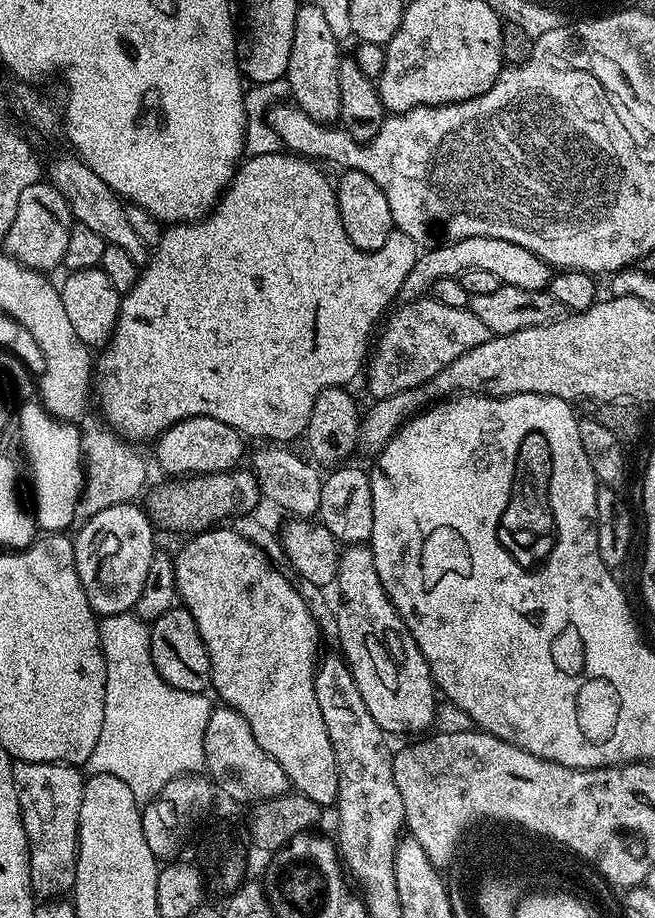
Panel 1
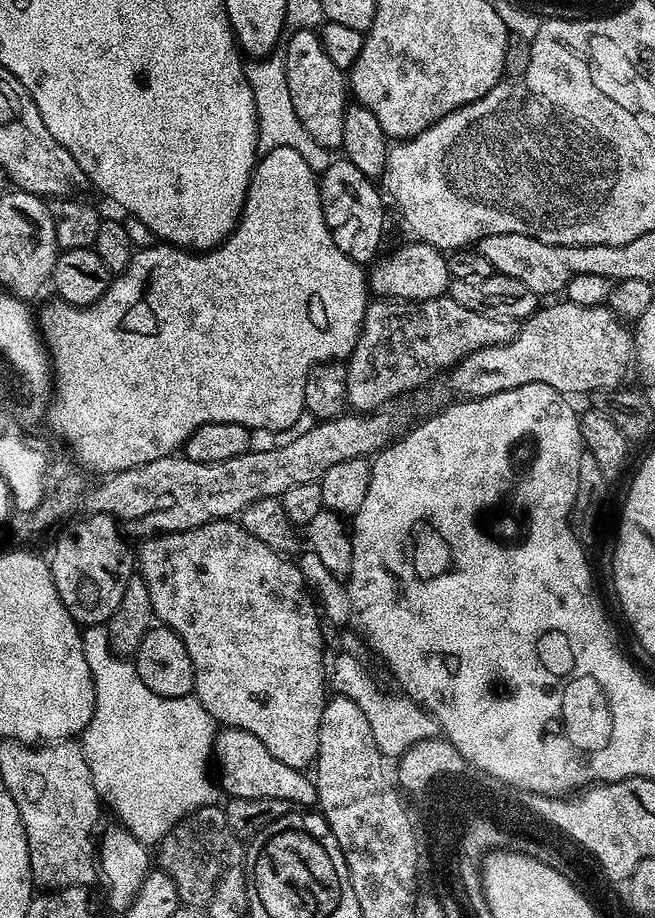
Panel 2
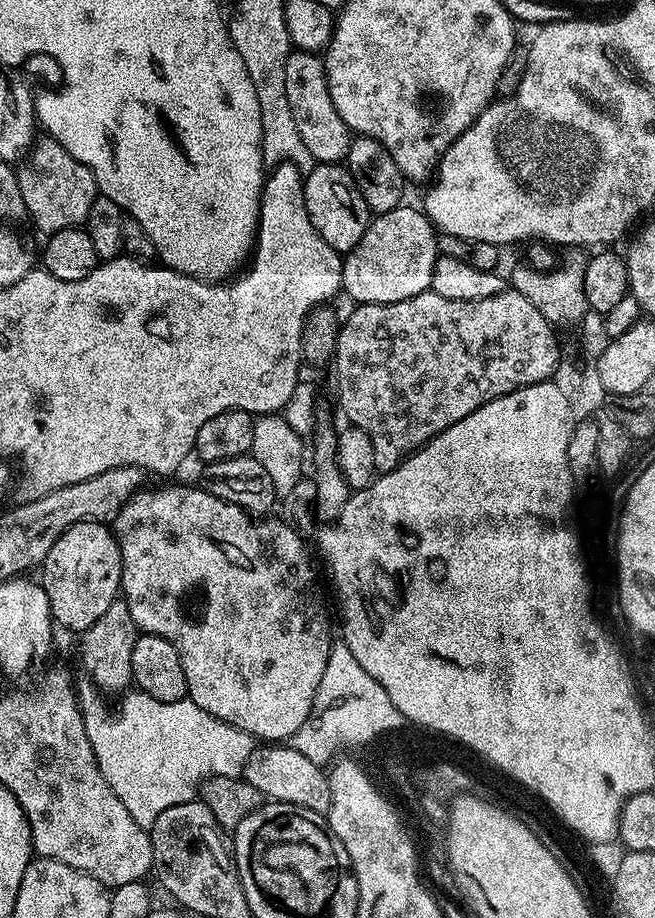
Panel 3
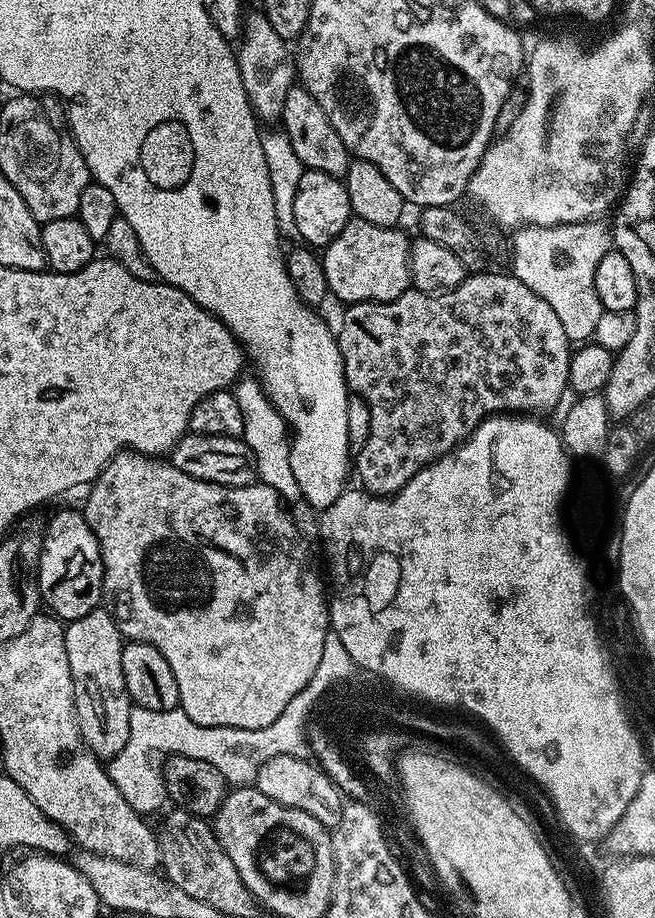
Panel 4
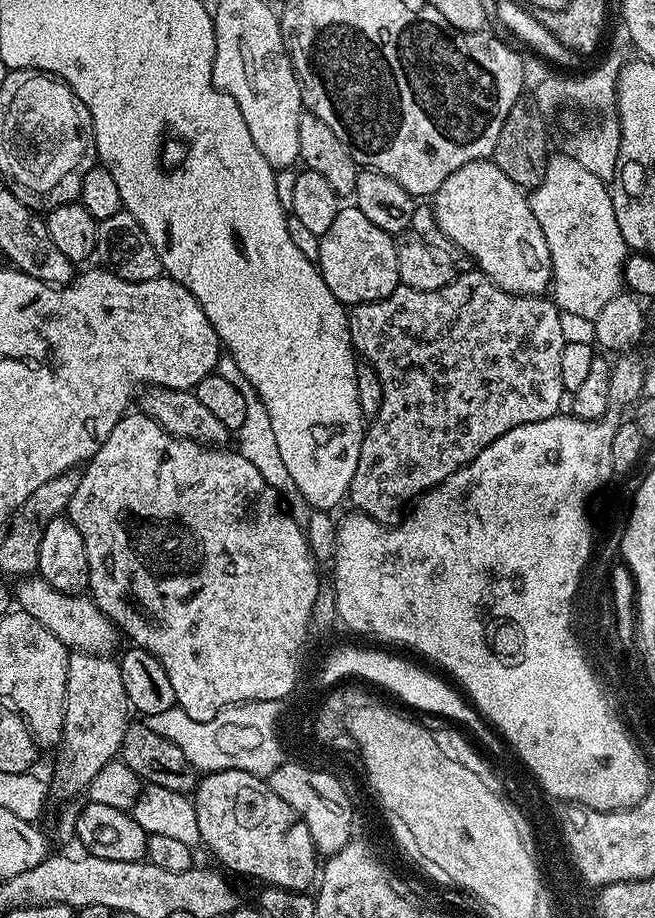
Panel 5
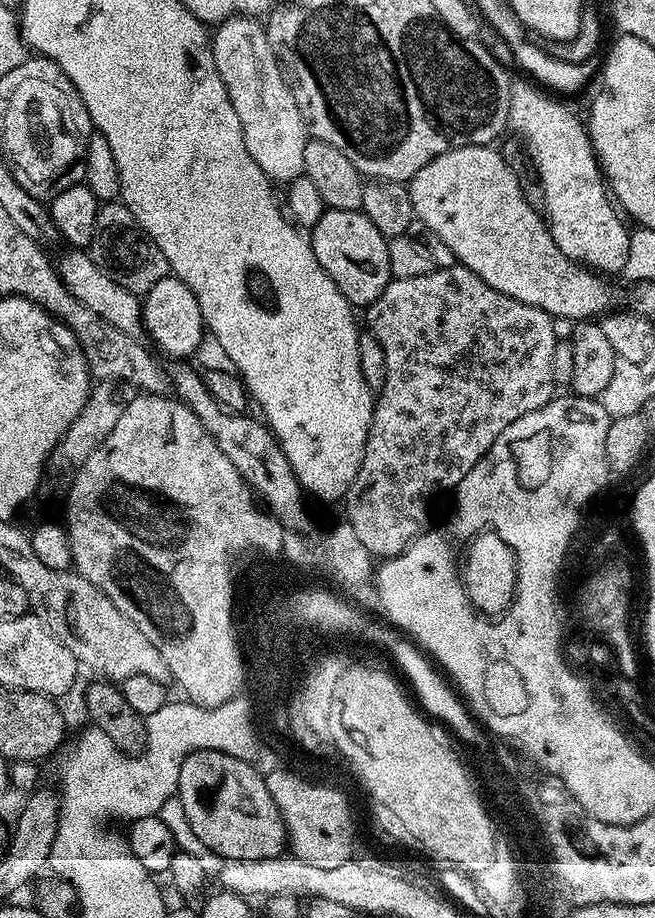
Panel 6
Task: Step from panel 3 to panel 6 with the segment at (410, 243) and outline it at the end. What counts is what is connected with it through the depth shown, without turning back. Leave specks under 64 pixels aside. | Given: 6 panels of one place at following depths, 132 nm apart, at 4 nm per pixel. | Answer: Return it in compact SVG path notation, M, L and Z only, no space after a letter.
M325 208L322 218L318 218L318 222L310 229L310 239L314 258L318 258L322 270L326 270L326 274L330 274L334 286L338 286L340 293L353 306L373 304L378 298L378 294L382 294L382 290L386 290L388 281L393 279L390 270L388 240L380 233L378 226L374 226L374 222L370 222L370 218L366 218L366 214L362 211Z

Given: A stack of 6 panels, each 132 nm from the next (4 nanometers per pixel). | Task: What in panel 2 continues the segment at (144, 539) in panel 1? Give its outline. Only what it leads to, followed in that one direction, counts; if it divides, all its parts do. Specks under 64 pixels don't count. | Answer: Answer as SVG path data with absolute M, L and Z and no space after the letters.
M95 514L81 517L77 524L69 523L69 528L56 540L56 549L50 555L52 577L58 598L62 598L77 624L104 626L114 610L118 610L118 602L122 602L122 594L126 594L126 586L134 575L134 552L128 549L129 541L114 517Z

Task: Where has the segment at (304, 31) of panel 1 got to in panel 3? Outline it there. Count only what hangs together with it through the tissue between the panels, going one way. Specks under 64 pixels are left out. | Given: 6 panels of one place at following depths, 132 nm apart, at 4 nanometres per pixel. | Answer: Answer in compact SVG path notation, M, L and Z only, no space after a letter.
M293 50L286 58L286 98L290 102L290 114L294 114L294 126L298 126L298 135L310 149L313 158L321 164L347 161L354 133L346 126L346 122L342 122L342 114L334 110L324 61L317 53Z

